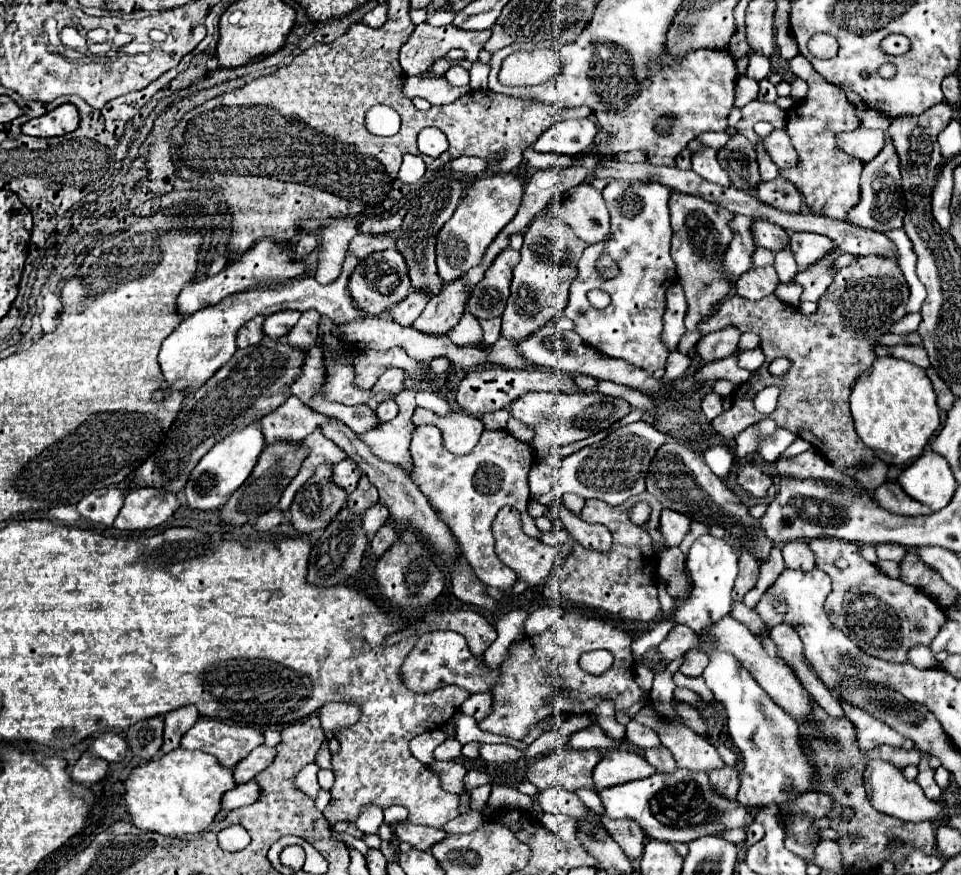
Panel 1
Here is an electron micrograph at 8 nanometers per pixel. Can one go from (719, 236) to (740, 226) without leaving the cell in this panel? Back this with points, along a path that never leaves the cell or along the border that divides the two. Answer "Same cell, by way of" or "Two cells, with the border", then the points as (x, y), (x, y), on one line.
Two cells, with the border (722, 276), (720, 265), (723, 263), (723, 252), (726, 252), (727, 244), (730, 244), (733, 237), (732, 230), (729, 228), (729, 222), (733, 214)

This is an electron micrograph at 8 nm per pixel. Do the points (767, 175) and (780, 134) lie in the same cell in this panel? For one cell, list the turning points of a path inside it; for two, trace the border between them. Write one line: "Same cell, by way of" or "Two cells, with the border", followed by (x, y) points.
Two cells, with the border (760, 139), (763, 145), (763, 150), (765, 150), (765, 152), (772, 158), (772, 161), (779, 167), (779, 169)

